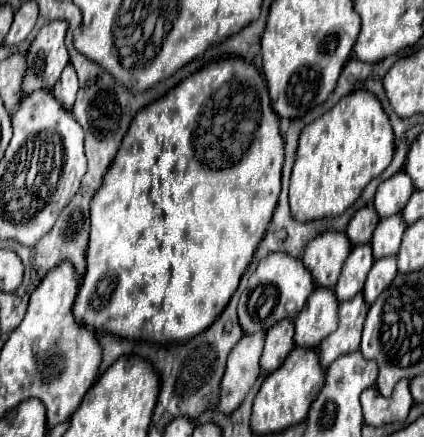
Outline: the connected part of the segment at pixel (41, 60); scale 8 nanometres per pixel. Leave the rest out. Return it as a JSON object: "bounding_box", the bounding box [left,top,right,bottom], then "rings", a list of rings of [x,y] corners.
{"bounding_box":[22,20,70,96],"rings":[[[64,20],[48,22],[46,26],[42,26],[38,36],[30,44],[30,50],[26,54],[28,68],[22,84],[24,96],[30,96],[36,90],[46,90],[46,92],[54,90],[64,66],[70,60],[64,44],[66,28],[68,24]]]}

